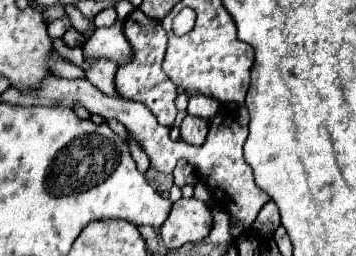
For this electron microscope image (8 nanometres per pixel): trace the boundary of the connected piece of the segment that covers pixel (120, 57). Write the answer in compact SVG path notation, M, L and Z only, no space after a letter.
M116 22L112 28L96 28L92 32L92 38L88 38L84 44L84 56L104 56L114 60L116 64L130 60L132 50L122 32L122 22Z

